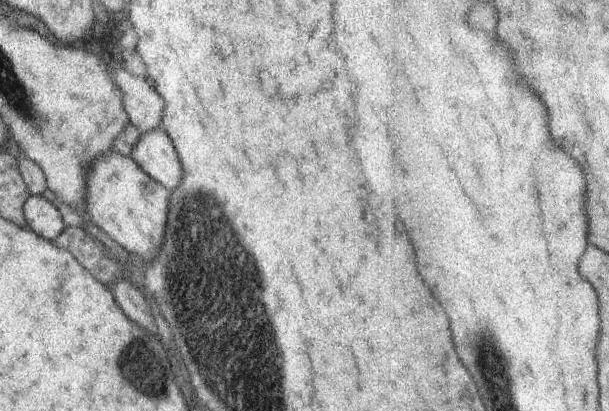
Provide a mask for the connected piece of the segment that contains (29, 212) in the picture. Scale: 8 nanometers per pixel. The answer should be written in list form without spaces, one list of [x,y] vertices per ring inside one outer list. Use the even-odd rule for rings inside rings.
[[[44,196],[28,197],[23,211],[29,228],[48,241],[53,242],[64,231],[66,225],[57,204],[46,200]]]

